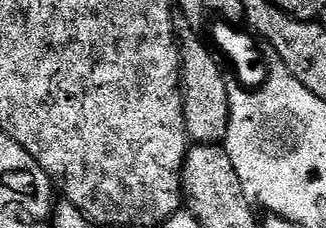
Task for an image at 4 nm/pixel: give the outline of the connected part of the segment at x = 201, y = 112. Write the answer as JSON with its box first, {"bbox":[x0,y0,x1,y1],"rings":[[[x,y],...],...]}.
{"bbox":[173,16,229,146],"rings":[[[174,16],[173,32],[181,50],[181,98],[185,100],[185,126],[189,140],[193,145],[220,146],[227,135],[229,123],[226,74],[221,74],[221,65],[213,58],[214,50],[201,42],[197,34],[200,32],[188,17]]]}

